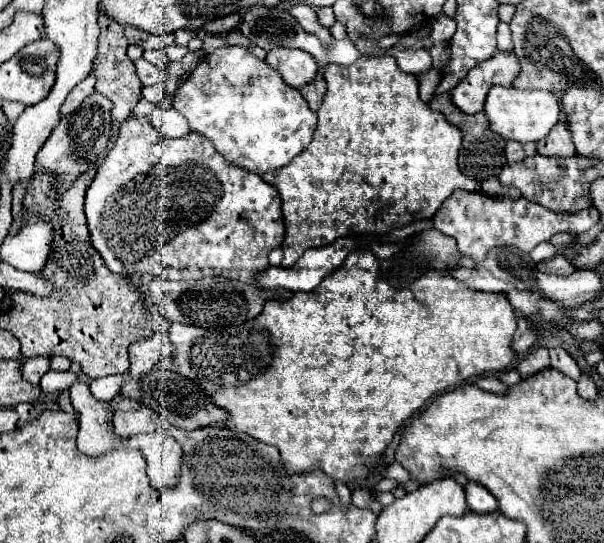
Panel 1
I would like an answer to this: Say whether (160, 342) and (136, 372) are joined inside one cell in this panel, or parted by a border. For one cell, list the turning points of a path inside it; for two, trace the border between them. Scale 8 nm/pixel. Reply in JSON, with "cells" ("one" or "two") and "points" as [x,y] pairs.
{"cells":"one","points":[[144,353]]}

